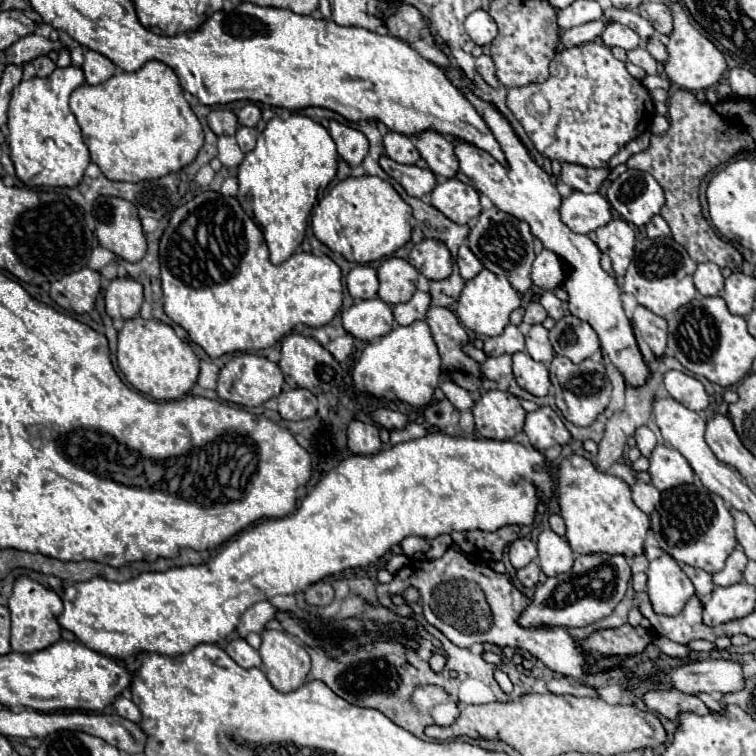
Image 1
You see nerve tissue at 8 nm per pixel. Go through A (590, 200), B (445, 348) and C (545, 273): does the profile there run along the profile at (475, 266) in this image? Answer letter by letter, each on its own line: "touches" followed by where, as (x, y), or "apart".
A: apart
B: apart
C: apart

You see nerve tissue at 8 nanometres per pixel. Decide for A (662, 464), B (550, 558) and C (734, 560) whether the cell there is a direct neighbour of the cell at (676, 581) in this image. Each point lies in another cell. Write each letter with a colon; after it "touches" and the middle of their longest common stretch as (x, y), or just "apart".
A: apart
B: apart
C: apart

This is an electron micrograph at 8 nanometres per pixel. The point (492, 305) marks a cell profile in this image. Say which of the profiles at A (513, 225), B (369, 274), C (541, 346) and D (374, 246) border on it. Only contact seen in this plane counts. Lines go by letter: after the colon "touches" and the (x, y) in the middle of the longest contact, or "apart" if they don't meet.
A: touches (505, 278)
B: apart
C: apart
D: apart

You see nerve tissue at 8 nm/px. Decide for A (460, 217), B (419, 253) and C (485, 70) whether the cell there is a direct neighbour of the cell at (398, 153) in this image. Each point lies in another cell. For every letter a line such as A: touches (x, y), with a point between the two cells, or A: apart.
A: apart
B: apart
C: apart

